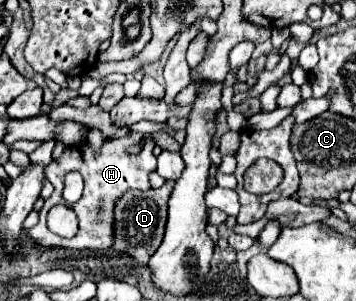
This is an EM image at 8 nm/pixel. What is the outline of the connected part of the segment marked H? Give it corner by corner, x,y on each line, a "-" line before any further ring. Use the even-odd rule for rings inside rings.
133,133
131,137
123,137
123,139
109,139
101,153
99,155
93,155
91,153
91,147
87,143
83,145
77,145
77,147
71,147
69,151
65,149
61,159
59,161
51,161
47,165
47,171
45,171
45,177
53,183
55,191
49,199
45,199
45,205
43,209
39,211
41,217
39,217
39,223
29,229
29,237
39,241
41,245
47,245
47,247
67,247
67,249
109,249
111,243
113,243
113,207
115,207
115,201
127,191
127,189
141,189
141,191
147,191
149,189
149,179
147,175
155,169
157,165
157,157
153,155
153,147
155,143
153,141
145,141
141,151
139,153
129,153
129,147
131,145
139,145
143,143
143,133
-
67,171
79,171
85,179
85,191
83,191
83,197
71,205
71,209
77,213
79,217
79,231
75,237
71,239
63,239
63,237
57,237
55,233
49,233
47,225
45,225
45,219
47,219
47,211
57,205
57,203
65,203
63,199
63,187
65,187
65,173

